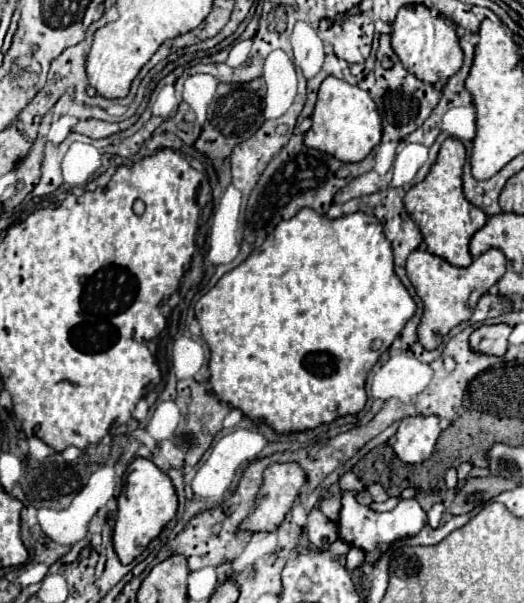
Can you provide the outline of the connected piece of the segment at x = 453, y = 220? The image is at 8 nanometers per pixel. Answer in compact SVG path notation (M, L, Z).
M451 137L445 139L429 175L421 183L413 185L403 199L407 213L411 215L411 219L423 233L427 251L449 261L455 267L471 265L473 257L469 253L469 241L471 241L473 233L479 231L487 221L487 215L479 207L471 205L463 195L463 165L465 165L463 143L459 139L451 139Z

